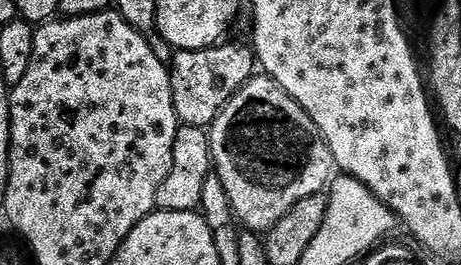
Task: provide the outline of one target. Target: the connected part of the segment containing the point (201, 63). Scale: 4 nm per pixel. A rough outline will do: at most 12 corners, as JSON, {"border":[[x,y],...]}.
{"border":[[249,45],[174,51],[181,125],[210,127],[248,79]]}

